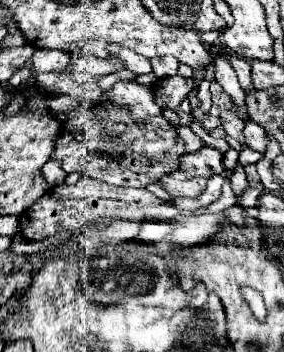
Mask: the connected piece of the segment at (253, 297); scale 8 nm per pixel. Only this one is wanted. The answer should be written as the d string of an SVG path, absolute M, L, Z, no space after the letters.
M249 287L242 288L241 293L242 298L248 303L252 312L255 314L255 317L259 321L264 321L267 315L267 310L262 295Z

